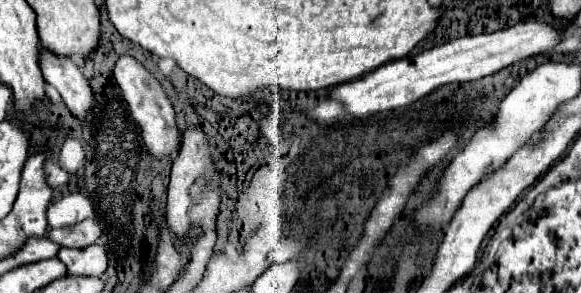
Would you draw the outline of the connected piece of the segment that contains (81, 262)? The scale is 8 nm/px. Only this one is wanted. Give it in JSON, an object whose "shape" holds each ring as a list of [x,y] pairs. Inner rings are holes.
{"shape":[[[99,244],[81,250],[61,248],[57,258],[67,266],[67,276],[101,276],[107,270],[107,254]]]}

